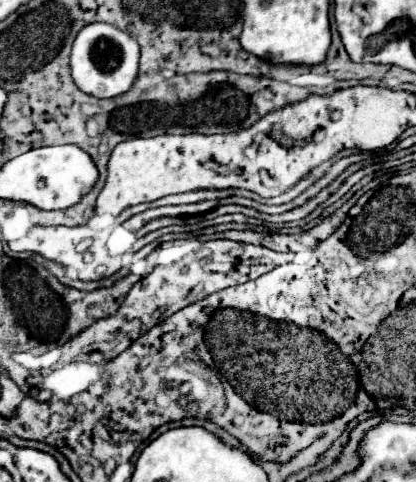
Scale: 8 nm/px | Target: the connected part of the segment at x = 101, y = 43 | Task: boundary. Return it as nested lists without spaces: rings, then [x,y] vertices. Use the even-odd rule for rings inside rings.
[[[89,23],[77,33],[73,41],[69,65],[71,65],[73,81],[83,93],[89,93],[101,99],[117,97],[119,93],[127,93],[127,89],[131,89],[131,85],[137,79],[139,45],[129,33],[117,29],[115,25]]]

